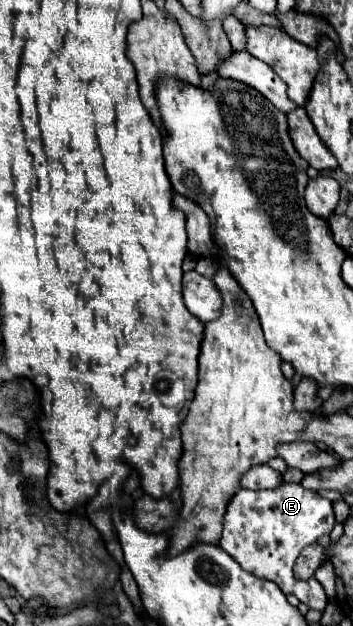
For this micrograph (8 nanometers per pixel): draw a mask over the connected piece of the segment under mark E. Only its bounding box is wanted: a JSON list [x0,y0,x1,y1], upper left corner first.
[219,482,335,610]

